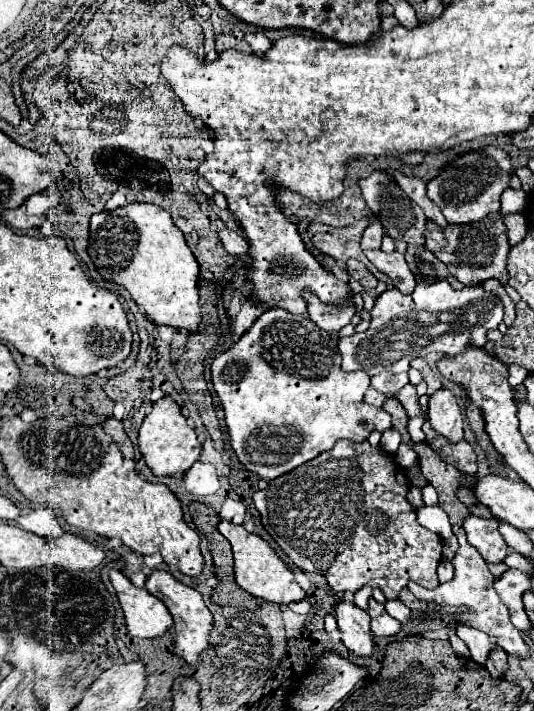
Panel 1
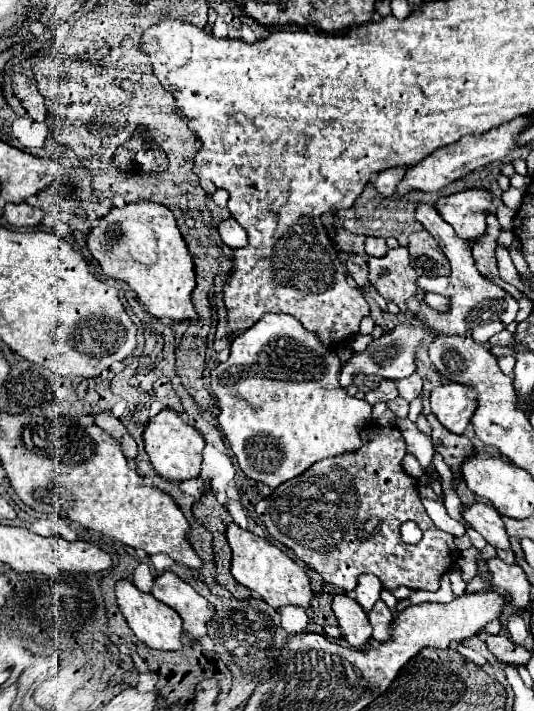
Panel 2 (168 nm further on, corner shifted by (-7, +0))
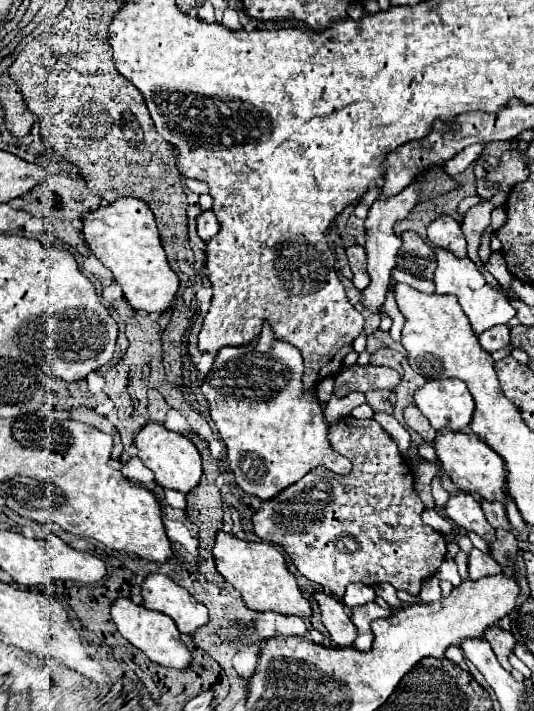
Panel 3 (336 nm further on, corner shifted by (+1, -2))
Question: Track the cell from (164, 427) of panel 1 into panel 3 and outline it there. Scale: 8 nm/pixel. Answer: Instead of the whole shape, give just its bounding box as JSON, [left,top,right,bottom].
[134,422,202,492]

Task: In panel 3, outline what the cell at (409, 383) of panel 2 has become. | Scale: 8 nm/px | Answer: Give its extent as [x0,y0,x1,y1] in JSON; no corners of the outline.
[334,364,400,396]

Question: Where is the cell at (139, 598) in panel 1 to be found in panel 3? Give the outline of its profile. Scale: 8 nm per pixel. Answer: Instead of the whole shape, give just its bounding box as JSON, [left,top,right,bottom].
[110,598,190,668]

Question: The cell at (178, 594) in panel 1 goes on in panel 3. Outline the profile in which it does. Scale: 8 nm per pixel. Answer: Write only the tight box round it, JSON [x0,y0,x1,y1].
[142,574,208,634]

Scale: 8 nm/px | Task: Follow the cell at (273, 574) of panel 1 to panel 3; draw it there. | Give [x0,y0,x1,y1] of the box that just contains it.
[214,530,312,618]

